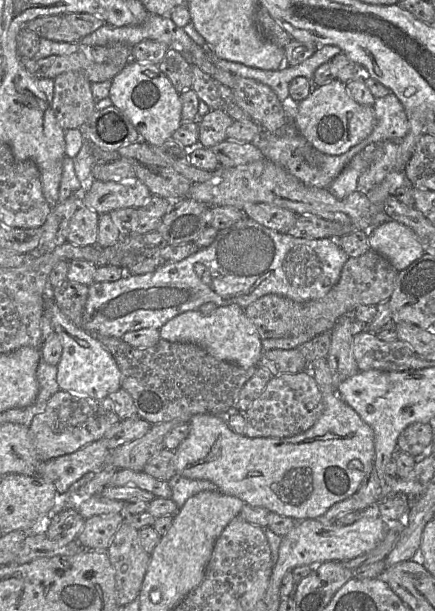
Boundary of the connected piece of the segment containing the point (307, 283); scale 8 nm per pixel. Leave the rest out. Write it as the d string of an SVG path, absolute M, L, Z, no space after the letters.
M245 217L232 226L218 232L215 240L206 248L199 249L187 258L160 266L142 274L125 274L114 282L94 282L89 285L88 298L82 320L82 329L91 334L121 338L126 332L142 328L158 330L170 319L212 302L217 306L237 304L246 308L258 298L277 294L296 302L323 298L338 283L342 268L349 256L336 239L304 239L265 227Z

